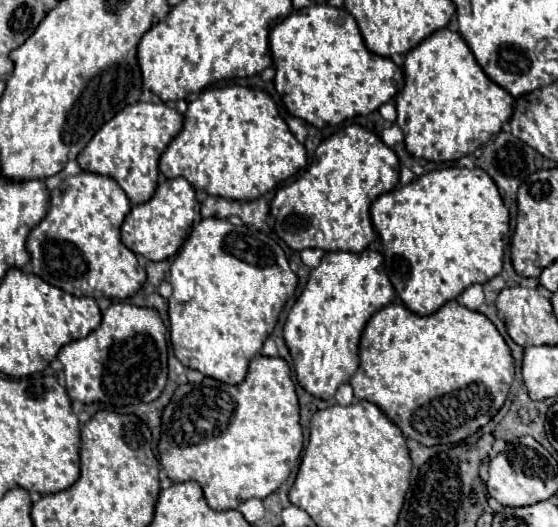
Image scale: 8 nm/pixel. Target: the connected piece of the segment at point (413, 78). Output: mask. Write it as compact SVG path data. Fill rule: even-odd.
M447 28L437 30L435 34L431 34L427 40L423 40L405 56L403 74L405 74L405 84L395 98L395 108L397 108L395 124L403 130L407 152L415 158L423 158L435 164L459 160L475 152L491 136L495 136L513 112L511 94L499 88L495 82L491 82L483 74L481 66L477 64L465 40L457 32L451 32Z

